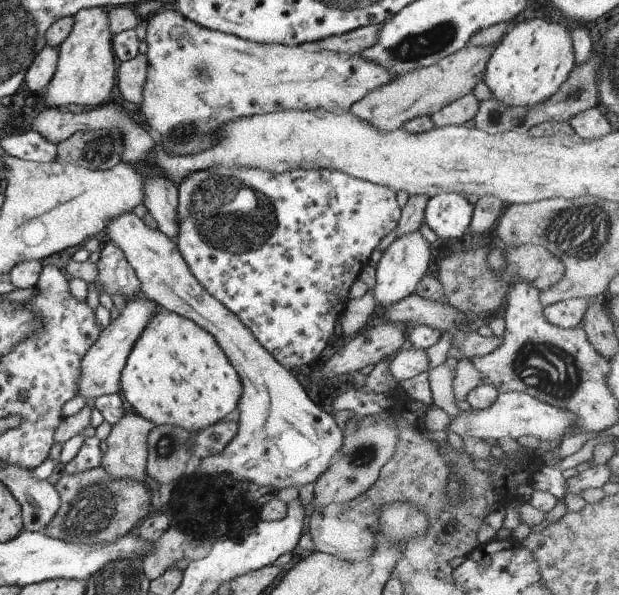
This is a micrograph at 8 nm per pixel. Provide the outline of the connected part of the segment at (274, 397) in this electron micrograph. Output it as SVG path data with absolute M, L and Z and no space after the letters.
M126 212L126 214L120 214L120 216L111 219L105 229L110 242L116 244L128 259L129 265L140 280L140 289L147 298L166 311L193 320L200 328L214 336L242 380L242 394L238 400L238 406L236 406L236 409L239 410L236 436L222 448L222 452L202 458L195 473L198 476L228 474L234 480L246 480L254 482L258 486L273 486L276 490L290 488L290 486L301 488L305 484L316 482L330 468L336 452L342 448L344 433L336 426L334 417L317 406L310 399L302 384L296 380L296 376L286 370L254 338L252 332L240 322L238 316L232 314L224 304L218 302L194 278L175 241L160 232L160 229L146 226L143 220L133 212Z

